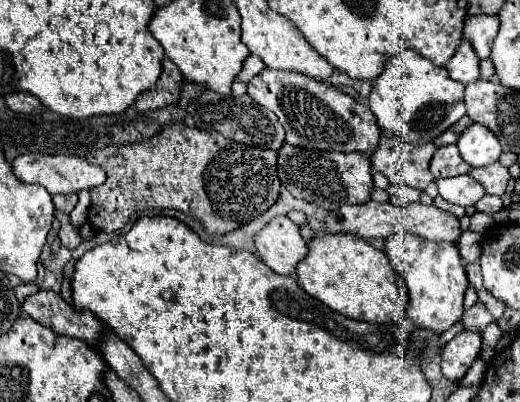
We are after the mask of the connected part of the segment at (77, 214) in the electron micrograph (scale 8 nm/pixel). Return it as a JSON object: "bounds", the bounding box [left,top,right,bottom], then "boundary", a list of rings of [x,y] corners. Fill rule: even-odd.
{"bounds":[69,190,90,228],"boundary":[[[81,190],[77,196],[78,202],[69,214],[69,219],[73,226],[79,228],[86,222],[86,212],[90,206],[90,193],[88,190]]]}

